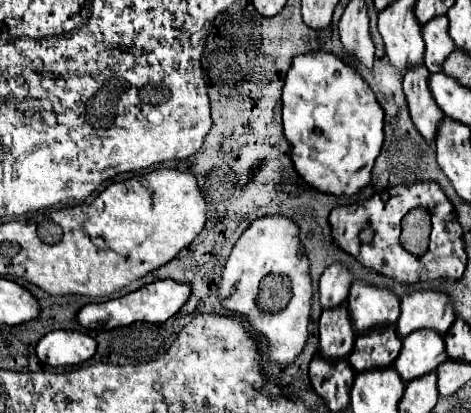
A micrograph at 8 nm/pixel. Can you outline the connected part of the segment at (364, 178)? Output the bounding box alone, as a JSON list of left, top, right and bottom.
[282,52,384,196]

